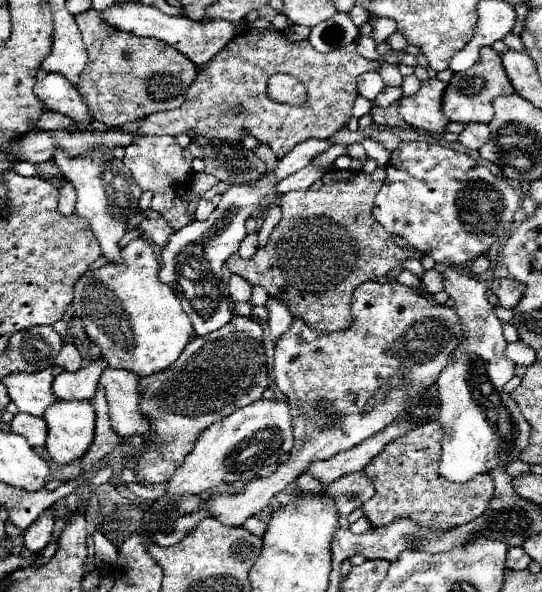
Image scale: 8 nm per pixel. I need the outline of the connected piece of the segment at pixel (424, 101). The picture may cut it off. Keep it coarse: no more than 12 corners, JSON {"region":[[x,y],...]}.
{"region":[[429,79],[399,99],[401,117],[433,133],[449,119],[441,111],[445,83]]}

